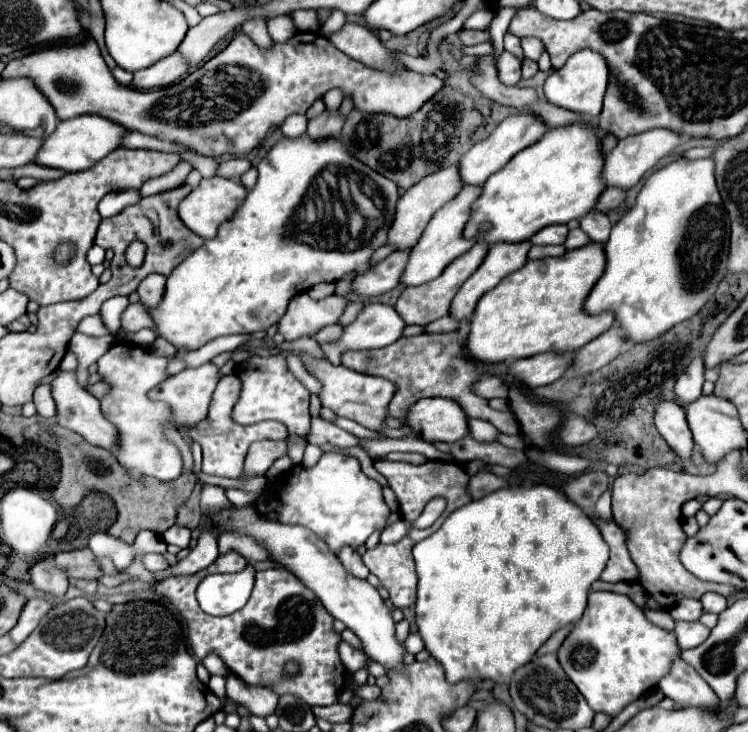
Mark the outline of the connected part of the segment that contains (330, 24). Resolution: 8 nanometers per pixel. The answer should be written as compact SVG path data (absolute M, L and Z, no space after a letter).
M332 11L332 15L326 19L326 23L322 23L320 33L322 35L332 35L332 33L340 31L344 27L344 23L346 23L346 15L340 13L340 11Z

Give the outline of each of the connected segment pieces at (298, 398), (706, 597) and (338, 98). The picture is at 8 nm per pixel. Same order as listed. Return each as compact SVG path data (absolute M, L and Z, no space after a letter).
M278 353L277 356L270 355L261 357L252 355L237 365L235 374L242 381L242 395L234 407L234 419L238 423L258 423L264 419L276 419L282 421L290 433L296 435L308 435L310 429L310 411L308 411L308 397L304 385L288 371L286 357L288 353Z
M704 593L702 599L700 599L703 611L708 611L708 613L722 613L726 609L726 597L722 597L720 593Z
M332 89L324 95L324 105L328 111L336 111L342 103L342 95L340 95L340 89Z

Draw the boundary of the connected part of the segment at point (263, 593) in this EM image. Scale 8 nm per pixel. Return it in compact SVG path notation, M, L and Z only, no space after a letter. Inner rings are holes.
M228 551L224 555L218 555L218 559L194 573L194 575L176 575L176 577L168 577L164 581L160 581L156 585L156 595L158 601L162 605L171 605L178 612L187 627L187 637L190 649L198 661L210 653L216 651L220 655L220 659L226 663L226 667L240 677L244 683L248 681L250 685L264 685L268 689L272 689L278 697L282 695L294 695L302 701L306 701L308 705L334 705L338 703L338 693L344 689L346 683L346 669L340 661L338 655L338 645L342 641L340 633L334 631L332 621L334 617L324 609L324 605L320 603L320 599L302 585L300 579L296 579L292 573L288 573L286 569L264 569L264 571L256 571L254 577L254 589L252 589L252 597L248 599L248 605L244 605L240 611L226 615L226 617L212 617L208 613L204 613L194 597L196 585L202 577L210 575L210 573L236 573L242 571L246 567L246 561L240 553L236 551ZM286 663L296 663L298 671L290 677L286 675Z

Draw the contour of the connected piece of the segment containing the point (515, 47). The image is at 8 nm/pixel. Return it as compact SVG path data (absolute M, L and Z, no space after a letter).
M506 33L504 35L504 49L512 55L516 55L518 59L524 59L524 53L522 53L522 47L520 47L520 39L514 37L512 33Z

